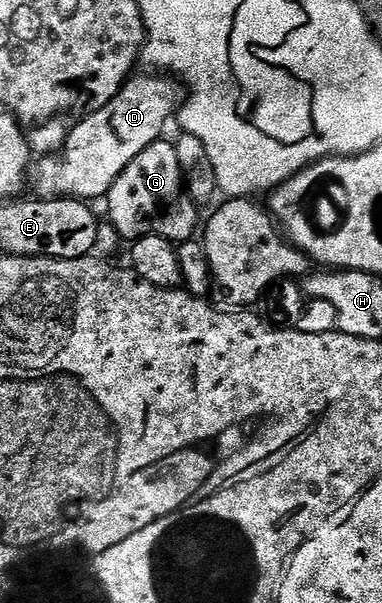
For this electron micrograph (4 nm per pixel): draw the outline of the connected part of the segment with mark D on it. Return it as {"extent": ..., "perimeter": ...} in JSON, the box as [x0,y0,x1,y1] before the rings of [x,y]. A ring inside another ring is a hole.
{"extent":[28,73,176,200],"perimeter":[[[146,73],[126,80],[124,86],[100,109],[89,112],[78,124],[69,128],[61,151],[46,153],[33,164],[28,172],[28,187],[39,199],[105,200],[116,177],[148,145],[163,138],[166,122],[176,115],[174,87],[169,78],[158,73]],[[167,79],[167,80],[166,80]],[[87,118],[87,119],[86,119]]]}

